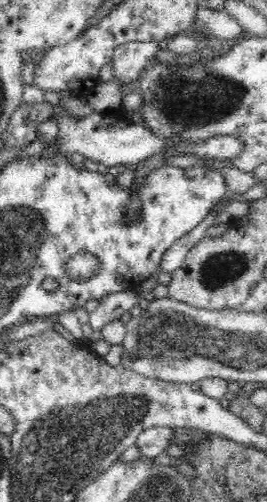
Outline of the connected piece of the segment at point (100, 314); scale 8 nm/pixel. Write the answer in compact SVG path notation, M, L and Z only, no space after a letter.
M139 290L111 293L99 300L99 306L90 313L90 324L93 330L101 330L110 321L120 319L125 312L137 311Z

